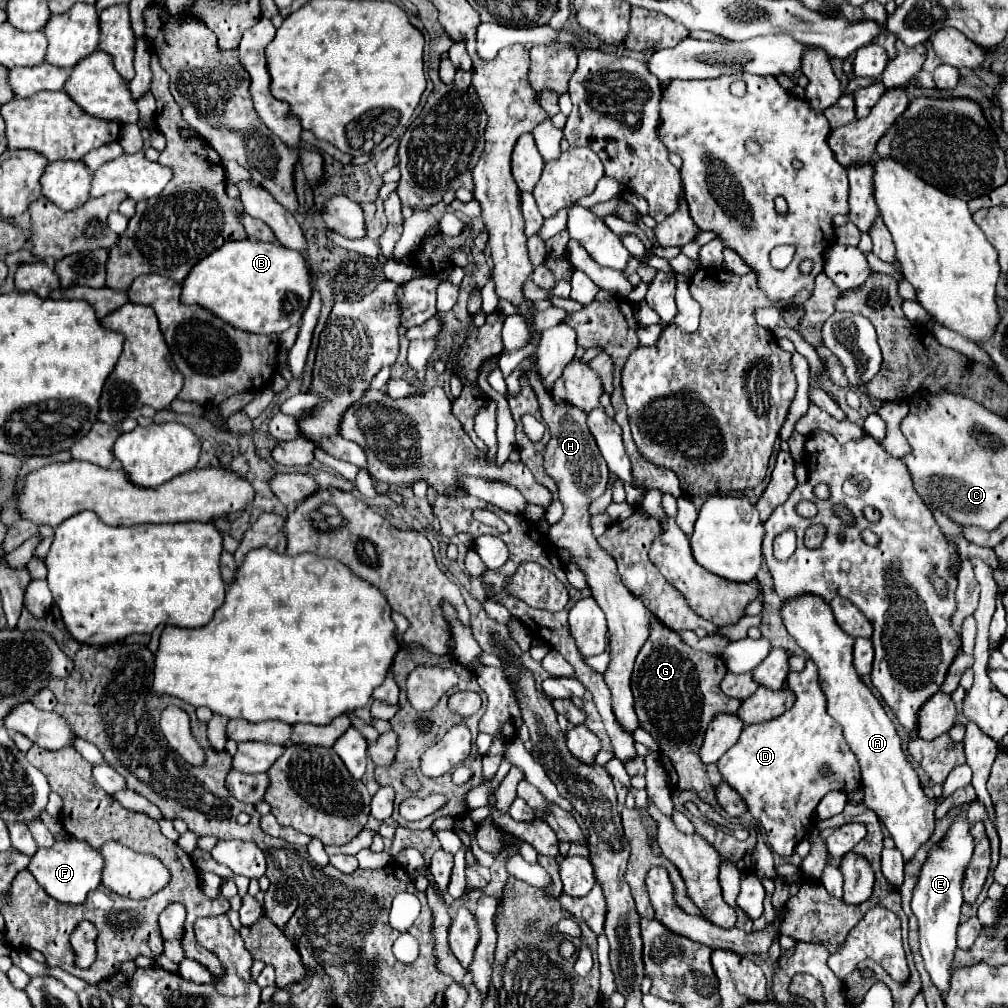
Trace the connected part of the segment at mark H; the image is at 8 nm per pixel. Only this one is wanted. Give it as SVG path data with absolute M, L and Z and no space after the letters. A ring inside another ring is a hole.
M532 366L532 370L524 372L524 376L528 376L530 384L534 386L538 402L540 402L542 418L546 420L546 424L550 428L550 442L544 452L544 468L556 480L558 496L564 506L564 516L558 524L550 526L548 538L558 548L568 548L572 552L572 562L578 564L586 572L588 586L592 590L592 598L598 602L598 606L606 614L608 634L610 634L610 638L608 638L610 640L610 662L604 672L604 682L612 690L612 712L616 714L616 722L620 722L620 726L624 726L624 730L628 730L632 734L638 728L638 718L634 712L630 674L632 674L632 666L638 656L638 650L642 648L642 644L646 642L646 638L650 634L648 622L650 622L650 618L654 618L654 614L648 612L648 608L644 608L644 604L632 592L628 592L628 588L620 580L614 558L610 554L606 554L598 546L596 538L592 536L588 506L592 500L596 500L598 496L602 496L606 492L606 486L610 480L610 470L608 470L604 458L600 458L600 450L586 426L586 414L582 410L576 410L570 404L556 404L552 400L552 394L548 394L544 390L534 366Z

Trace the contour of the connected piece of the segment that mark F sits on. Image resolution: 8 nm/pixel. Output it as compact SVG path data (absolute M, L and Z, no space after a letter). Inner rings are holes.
M66 838L62 842L54 842L52 848L40 848L28 866L36 882L48 892L54 900L62 904L82 904L86 896L100 886L104 860L98 850L92 850L86 842L76 838Z

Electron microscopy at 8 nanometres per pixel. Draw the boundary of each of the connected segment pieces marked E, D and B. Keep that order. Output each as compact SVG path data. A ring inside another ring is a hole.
M958 814L944 834L944 838L928 852L920 868L920 876L916 888L912 892L912 912L918 918L920 926L920 952L924 958L924 966L930 974L932 984L940 990L940 994L948 992L950 984L950 966L954 960L956 944L956 930L960 924L960 908L962 908L962 880L968 862L972 860L974 850L974 836L970 834L970 822L966 814ZM948 906L948 916L946 916Z
M808 660L804 672L788 674L788 688L796 696L792 708L788 708L784 714L770 722L746 726L740 734L740 740L718 760L718 770L724 782L728 782L728 786L736 790L736 794L744 800L752 818L756 818L766 830L772 850L782 858L792 856L794 846L804 840L804 836L808 836L808 826L812 826L810 822L814 820L816 806L830 790L850 792L860 788L860 766L850 746L844 742L840 726L826 712L824 694L818 684L816 664Z
M240 240L214 250L182 282L182 302L204 306L220 320L248 334L280 334L298 324L310 300L308 264L300 252L276 242Z

